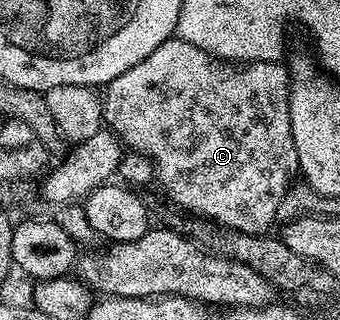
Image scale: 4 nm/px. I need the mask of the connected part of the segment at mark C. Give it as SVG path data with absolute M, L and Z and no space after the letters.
M171 38L166 40L144 62L136 62L124 74L117 76L110 84L105 85L102 96L102 118L105 127L113 132L123 145L131 152L138 152L148 157L154 164L156 184L178 208L191 212L194 216L203 216L206 220L215 220L215 225L232 232L243 232L249 236L260 236L271 231L270 227L278 220L278 207L290 189L298 172L298 155L292 138L292 118L290 117L290 85L292 81L285 63L277 60L255 60L253 62L227 62L217 59L209 52L200 50L188 42Z

